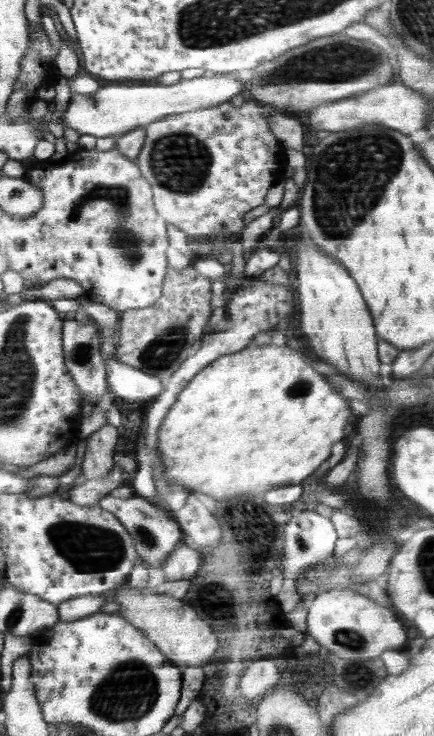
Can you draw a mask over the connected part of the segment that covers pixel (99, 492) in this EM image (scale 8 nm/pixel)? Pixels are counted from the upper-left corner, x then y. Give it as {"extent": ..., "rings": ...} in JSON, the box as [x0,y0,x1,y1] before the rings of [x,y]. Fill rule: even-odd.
{"extent":[70,465,124,505],"rings":[[[117,465],[110,476],[94,480],[87,479],[83,485],[72,489],[70,499],[79,505],[100,505],[110,492],[123,486],[122,482],[124,482],[124,469]]]}

